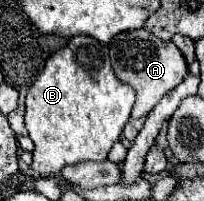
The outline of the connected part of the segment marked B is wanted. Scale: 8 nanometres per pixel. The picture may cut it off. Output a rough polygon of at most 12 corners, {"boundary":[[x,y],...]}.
{"boundary":[[71,37],[25,97],[31,169],[105,161],[135,89]]}

